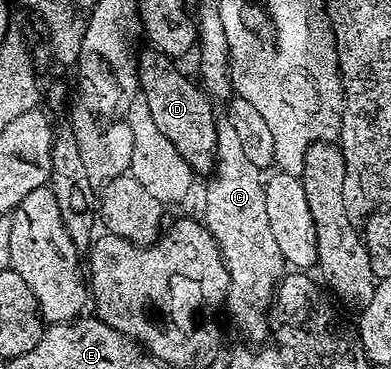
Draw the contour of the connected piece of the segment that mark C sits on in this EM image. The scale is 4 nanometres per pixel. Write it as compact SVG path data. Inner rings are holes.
M229 120L218 123L218 135L216 136L216 152L218 158L214 161L214 168L210 183L206 186L206 218L204 224L212 232L216 244L226 261L230 287L226 297L225 309L228 318L234 321L234 326L246 338L251 338L251 343L258 344L262 337L267 337L268 322L266 326L266 313L271 313L276 302L276 287L282 282L288 270L286 257L276 245L276 236L272 236L272 224L268 224L268 204L266 203L266 183L263 171L248 160L244 147L240 144L240 136L236 136L236 128L232 128Z

